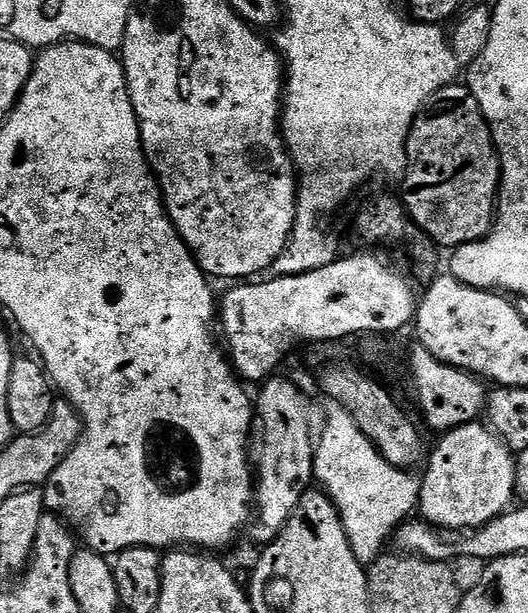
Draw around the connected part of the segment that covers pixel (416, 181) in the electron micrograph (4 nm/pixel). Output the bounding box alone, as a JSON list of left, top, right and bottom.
[403,85,501,249]

